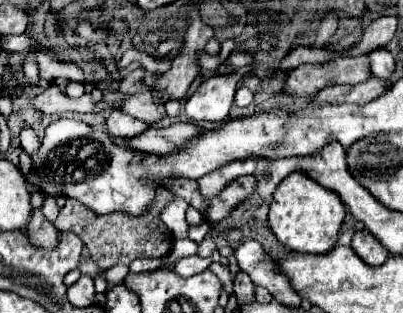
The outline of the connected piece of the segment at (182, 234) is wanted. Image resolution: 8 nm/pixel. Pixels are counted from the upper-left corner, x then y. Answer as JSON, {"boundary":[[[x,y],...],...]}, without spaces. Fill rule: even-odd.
{"boundary":[[[173,198],[173,202],[169,202],[163,210],[161,210],[161,214],[159,214],[159,218],[167,224],[167,228],[173,232],[173,236],[177,236],[177,238],[187,238],[187,222],[185,222],[185,210],[187,210],[187,202],[183,200],[183,198]]]}

